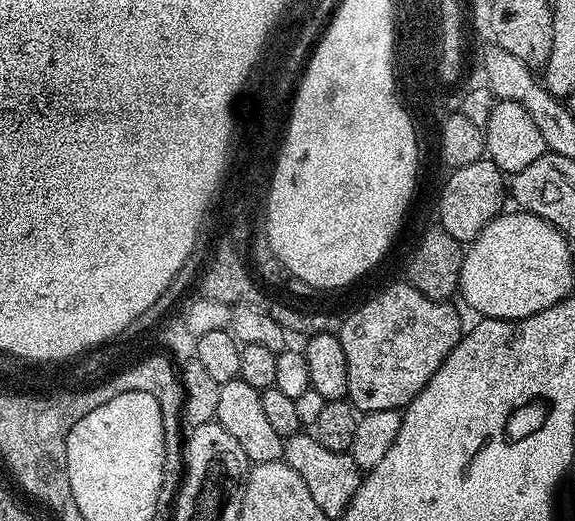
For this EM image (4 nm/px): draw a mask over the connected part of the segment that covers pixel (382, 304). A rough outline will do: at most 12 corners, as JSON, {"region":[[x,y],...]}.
{"region":[[393,283],[346,314],[348,402],[401,411],[463,334]]}

